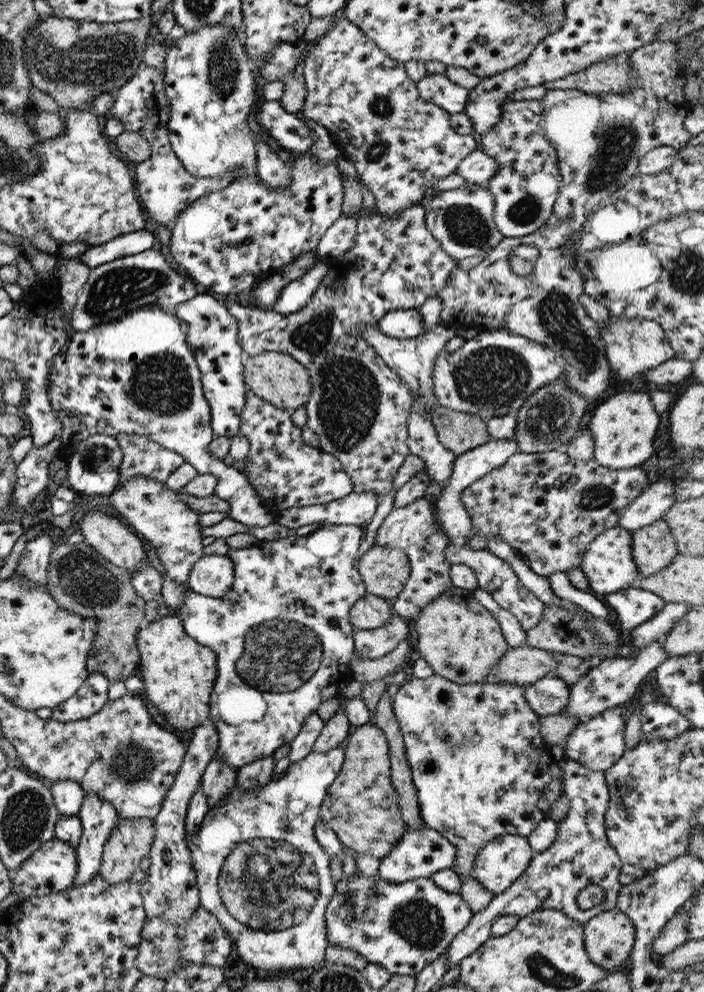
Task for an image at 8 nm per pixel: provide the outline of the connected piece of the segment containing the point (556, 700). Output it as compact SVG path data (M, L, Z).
M549 674L524 688L525 702L537 716L556 715L567 706L567 686L565 681Z

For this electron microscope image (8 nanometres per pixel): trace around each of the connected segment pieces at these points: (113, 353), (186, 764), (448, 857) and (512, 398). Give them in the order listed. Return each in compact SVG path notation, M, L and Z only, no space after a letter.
M145 305L113 323L73 331L64 349L52 358L46 393L52 412L61 422L61 431L55 439L60 444L59 455L65 460L73 454L79 442L95 434L116 437L117 434L128 433L145 436L161 448L182 456L197 474L213 475L217 484L212 494L228 502L228 517L231 520L249 527L264 527L273 522L273 513L263 504L242 471L226 466L209 455L209 443L215 438L209 427L209 406L202 395L199 369L186 343L186 324L173 312L165 312L156 305Z
M199 725L194 728L193 736L185 747L185 754L176 777L160 804L159 812L152 820L153 840L150 842L148 852L150 864L138 884L144 918L147 920L161 918L167 924L179 926L181 922L187 922L187 918L193 916L195 908L199 906L196 872L191 866L189 849L184 841L185 817L190 796L199 785L205 765L215 754L217 747L218 734L213 727Z
M427 827L406 828L397 844L379 861L378 875L381 880L399 884L417 877L427 877L443 869L451 869L455 856L455 847L438 832Z
M479 330L475 337L465 340L456 351L446 353L441 350L437 353L431 373L432 393L439 405L453 412L477 416L483 422L499 417L515 418L528 396L561 376L565 367L565 359L544 344L533 342L507 330Z

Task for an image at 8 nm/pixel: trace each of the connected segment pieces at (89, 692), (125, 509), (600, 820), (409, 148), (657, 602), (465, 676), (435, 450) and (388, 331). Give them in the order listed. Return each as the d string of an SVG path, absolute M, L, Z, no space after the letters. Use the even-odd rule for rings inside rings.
M100 672L88 673L83 685L71 698L52 708L50 717L61 722L89 718L108 701L108 685L109 681Z
M135 476L125 482L121 488L113 489L108 495L108 503L119 516L125 518L130 529L134 529L147 543L151 544L155 557L164 566L167 577L186 587L189 571L198 558L203 555L202 537L199 530L201 524L198 512L191 510L189 505L178 497L178 491L167 489L149 478Z
M571 759L559 761L562 770L562 791L568 800L566 816L556 823L555 840L539 853L533 854L527 868L508 888L493 895L487 907L475 913L463 930L459 931L445 952L445 967L453 968L484 944L490 937L493 922L499 916L517 916L519 918L535 911L562 911L567 918L578 924L585 924L589 918L615 908L616 897L621 889L617 876L621 870L621 861L613 847L607 842L604 814L608 803L608 790L603 772L589 770ZM597 885L603 889L605 898L601 904L581 910L575 900L576 895L585 886Z
M340 14L336 15L334 25L324 35L314 40L310 49L304 55L303 79L305 98L301 112L309 120L324 126L331 134L334 134L339 154L353 163L360 182L367 186L369 192L373 195L375 202L373 210L377 212L377 215L381 215L381 217L395 217L395 215L399 215L403 209L409 208L412 204L422 203L425 200L425 194L430 190L430 186L433 186L438 180L445 178L448 174L453 173L459 162L477 148L473 135L458 135L451 129L449 125L450 114L448 112L428 100L423 100L419 96L416 84L407 77L403 64L389 59L389 56L379 50L373 44L373 41L368 36L365 36L364 32L361 32L359 28Z
M631 587L603 595L603 600L613 610L615 626L622 630L634 629L649 620L665 604L652 592Z
M450 586L427 603L413 621L417 634L415 646L420 657L431 667L432 674L454 684L484 684L497 661L508 649L495 617L473 599L471 591Z
M412 402L407 420L405 446L408 453L424 462L431 481L437 482L442 489L446 488L456 456L439 444L431 422L425 420L423 406L417 402Z
M418 309L387 311L378 318L376 327L391 338L410 339L425 332Z

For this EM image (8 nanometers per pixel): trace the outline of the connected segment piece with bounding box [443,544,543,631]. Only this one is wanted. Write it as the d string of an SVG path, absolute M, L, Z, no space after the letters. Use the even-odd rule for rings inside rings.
M449 545L443 553L444 557L452 564L466 564L473 570L478 587L489 593L492 599L505 610L516 616L521 628L526 631L533 628L541 618L543 603L523 586L512 568L502 558L485 550L470 550L463 546Z

